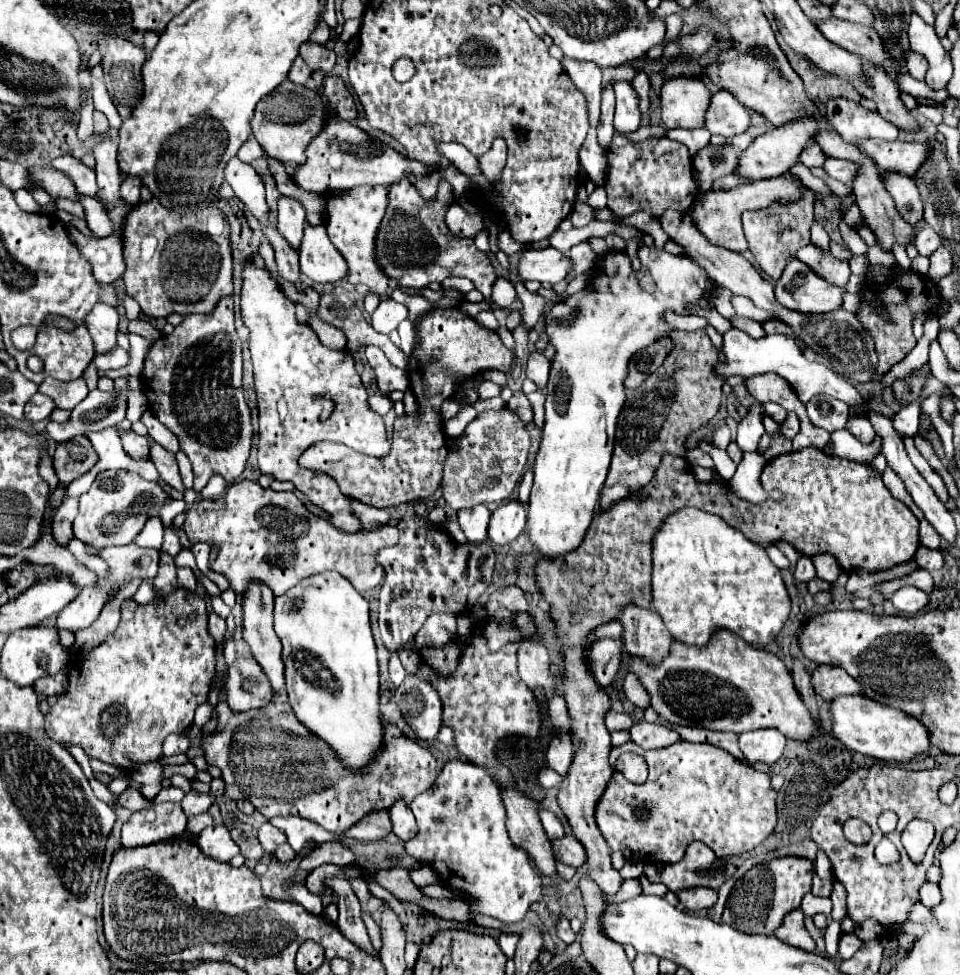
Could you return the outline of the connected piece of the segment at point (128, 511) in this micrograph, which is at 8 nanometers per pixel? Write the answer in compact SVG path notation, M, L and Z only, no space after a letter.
M102 471L92 487L80 497L80 513L74 519L74 537L96 549L110 545L128 545L142 531L148 517L158 515L168 495L158 483L146 481L130 471Z

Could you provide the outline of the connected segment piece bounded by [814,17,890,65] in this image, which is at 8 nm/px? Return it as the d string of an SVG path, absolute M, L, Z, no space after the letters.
M836 17L814 21L814 25L822 31L822 35L828 41L840 45L842 49L846 49L850 53L860 55L864 61L882 65L884 61L890 59L890 55L882 49L880 35L876 31L872 31L872 27L842 21Z

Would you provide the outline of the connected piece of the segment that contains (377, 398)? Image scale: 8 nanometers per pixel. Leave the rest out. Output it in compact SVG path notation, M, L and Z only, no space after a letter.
M376 393L376 395L370 395L370 397L368 397L368 407L370 407L372 411L376 411L378 415L386 415L388 409L392 407L392 401L390 401L386 395Z

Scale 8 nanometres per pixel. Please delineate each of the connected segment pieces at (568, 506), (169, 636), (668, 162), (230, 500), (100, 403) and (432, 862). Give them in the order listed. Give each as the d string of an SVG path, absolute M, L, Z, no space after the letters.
M640 247L638 259L642 263L640 271L630 269L630 257L622 251L610 251L598 259L600 271L592 277L590 289L582 289L576 295L570 295L566 301L556 303L546 317L546 335L550 345L556 349L550 367L550 379L546 387L546 421L542 431L540 451L534 461L534 485L528 501L528 523L526 533L536 551L546 557L564 555L574 551L596 513L596 503L600 489L604 485L610 455L614 449L614 433L618 415L624 407L624 379L628 361L636 351L646 345L656 343L662 337L670 337L674 331L666 319L666 311L678 315L688 315L686 305L696 305L708 295L710 277L702 267L698 267L686 255L672 255L658 247Z
M158 595L148 605L136 607L132 601L122 605L118 629L102 645L84 653L80 663L74 663L78 681L70 681L66 693L62 693L56 705L52 705L46 713L46 733L52 741L80 745L90 759L96 757L100 761L132 769L148 761L158 761L166 735L180 735L192 725L194 709L208 697L216 665L214 639L208 633L208 615L200 597L192 597L188 609L184 609L186 613L174 621L162 619L162 611L164 597Z
M614 135L610 147L606 149L608 175L606 193L608 209L620 217L628 217L636 211L648 211L652 217L660 217L664 209L676 209L688 213L698 195L698 185L694 179L692 159L682 143L670 139L646 139L634 143L624 135Z
M236 481L232 483L226 493L216 501L196 501L186 511L186 523L184 531L192 543L204 541L204 543L216 543L220 545L220 553L216 561L212 563L212 571L224 575L230 581L230 587L244 595L252 583L264 583L272 589L274 595L286 593L290 587L300 583L302 579L324 573L324 571L338 571L342 577L346 577L360 593L366 589L372 589L380 585L384 571L374 563L374 551L380 547L390 547L398 541L398 529L392 525L384 525L378 529L364 529L354 535L336 531L330 527L330 523L312 511L308 511L294 493L276 493L272 489L262 489L256 481Z
M118 377L114 383L116 387L112 393L104 393L100 389L90 391L88 397L70 411L68 421L64 423L48 421L46 433L56 443L62 443L76 435L100 431L122 421L126 415L126 393L128 393L126 377Z
M462 759L448 761L436 777L434 785L428 791L420 793L410 803L410 809L418 821L418 835L406 843L406 853L416 861L436 869L440 873L440 881L446 887L458 891L466 899L472 913L482 913L500 919L506 925L512 925L522 921L534 903L542 901L544 877L536 871L528 853L510 843L504 827L506 813L500 797L500 787L482 767L476 767Z

